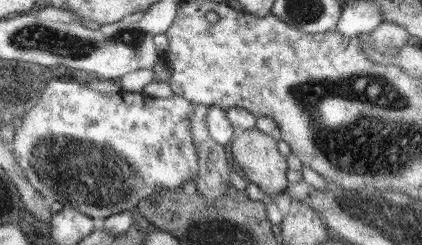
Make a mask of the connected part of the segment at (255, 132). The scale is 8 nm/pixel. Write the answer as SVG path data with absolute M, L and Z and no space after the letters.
M256 126L237 132L230 142L230 153L232 153L234 161L238 163L238 167L246 174L247 179L273 198L284 193L290 184L287 180L286 158L280 154L276 143L276 140Z

